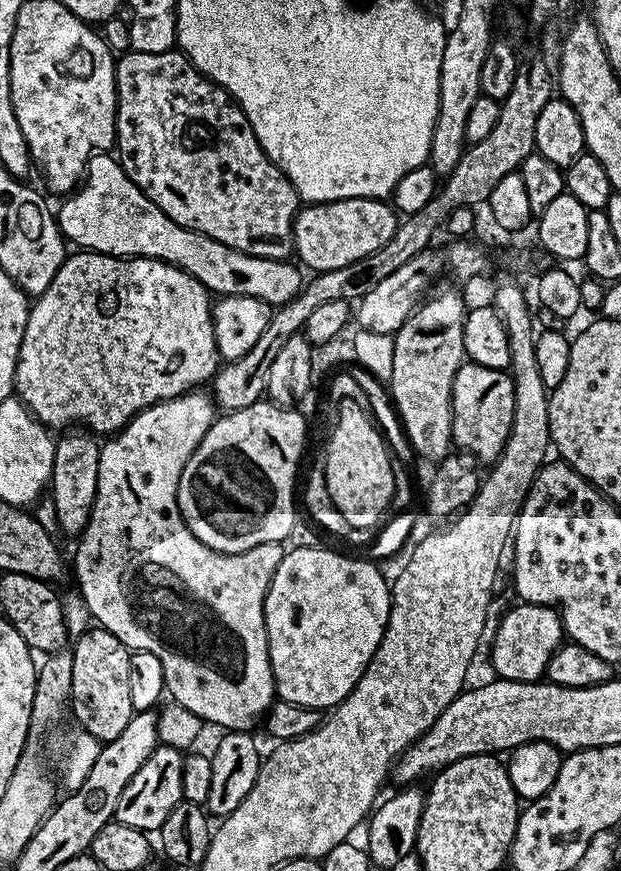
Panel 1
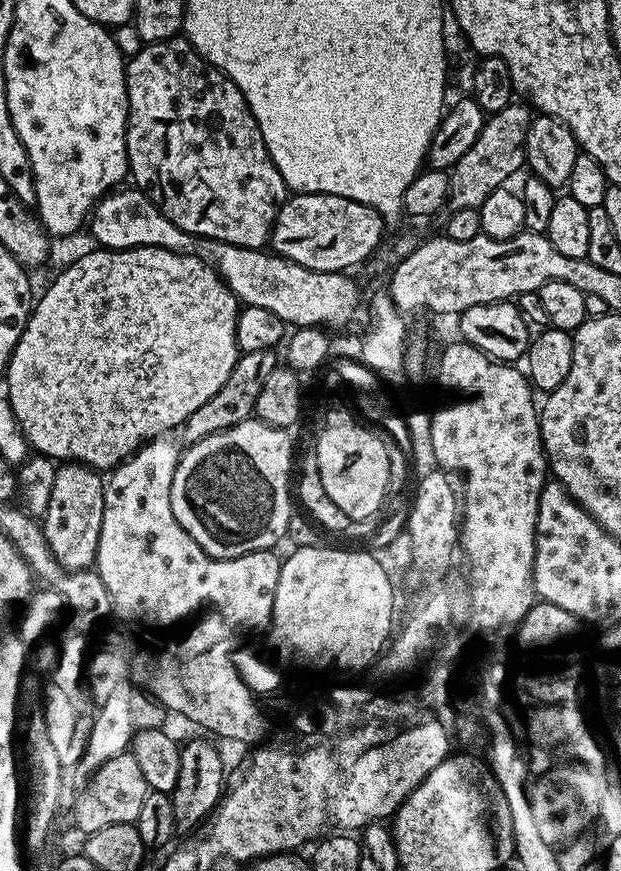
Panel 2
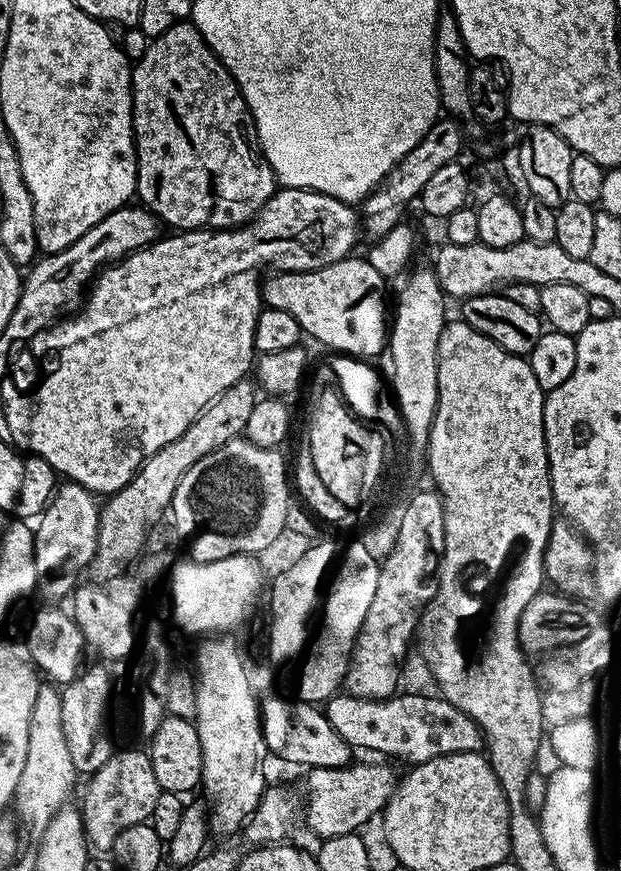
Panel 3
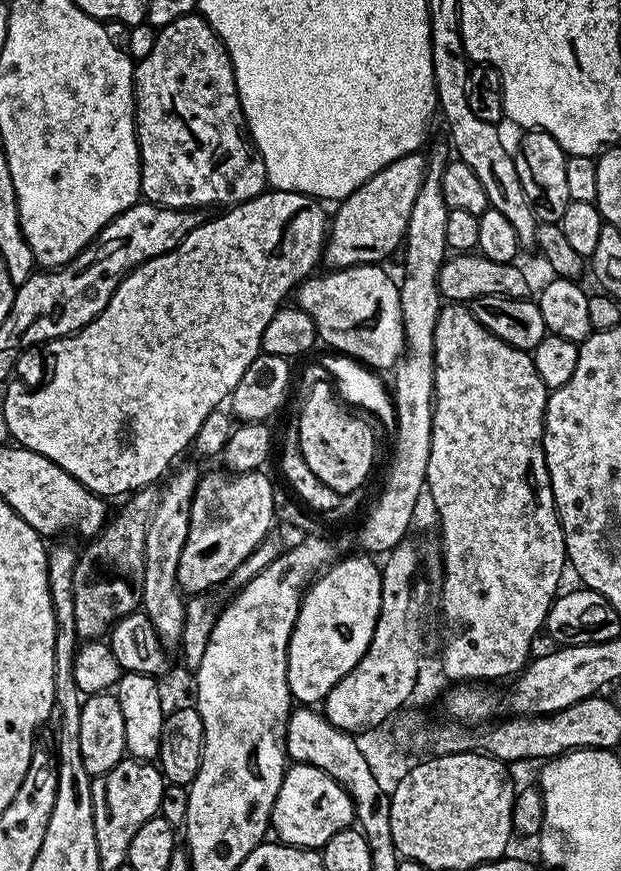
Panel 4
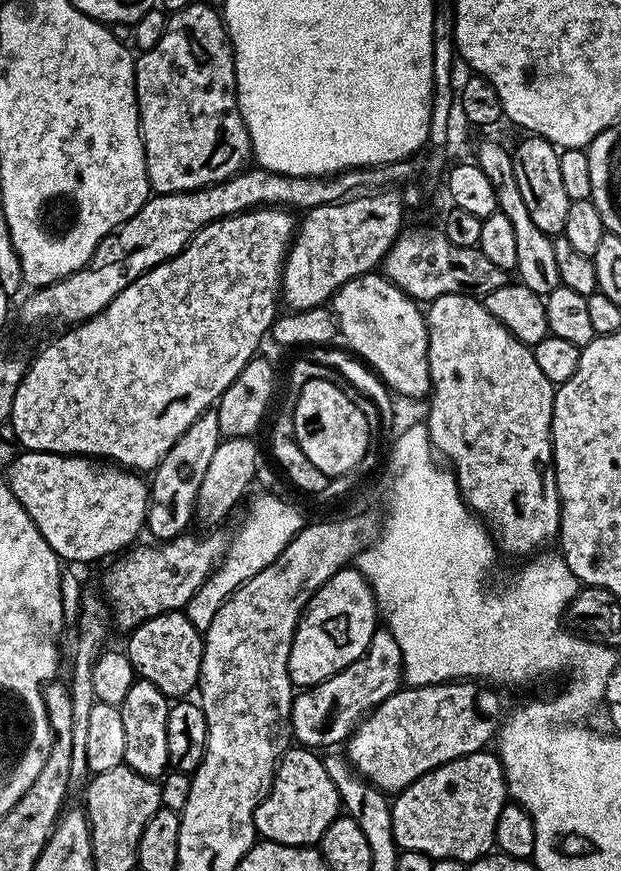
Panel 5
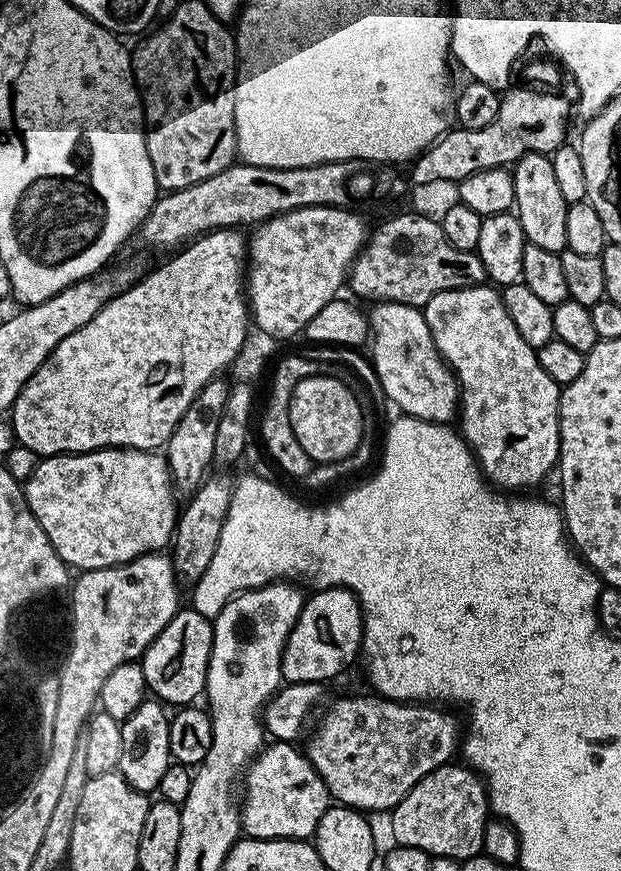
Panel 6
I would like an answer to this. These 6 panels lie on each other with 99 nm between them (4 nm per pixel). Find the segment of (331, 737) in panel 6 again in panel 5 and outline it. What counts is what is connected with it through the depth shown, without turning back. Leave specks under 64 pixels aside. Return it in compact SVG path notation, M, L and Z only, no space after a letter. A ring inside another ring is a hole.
M445 682L442 684L427 684L426 686L401 687L399 692L394 693L390 698L386 698L386 702L379 704L369 716L365 716L363 720L357 724L356 729L352 731L351 736L346 741L346 759L368 783L373 784L375 788L379 788L385 794L399 794L404 789L410 787L418 778L422 778L422 774L426 774L430 770L434 770L438 766L442 766L446 762L454 762L458 758L462 758L466 754L474 754L475 752L483 752L489 747L488 744L493 743L494 737L497 735L498 729L502 723L502 711L500 712L500 696L495 687L481 686L476 682Z

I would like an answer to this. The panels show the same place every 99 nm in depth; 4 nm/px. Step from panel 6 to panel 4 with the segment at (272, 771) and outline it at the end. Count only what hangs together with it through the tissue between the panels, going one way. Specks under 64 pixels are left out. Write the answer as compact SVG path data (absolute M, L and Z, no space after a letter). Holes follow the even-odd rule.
M293 763L282 778L282 786L278 790L278 798L272 807L271 831L276 831L275 839L281 844L291 844L293 848L323 849L334 834L349 827L353 823L356 811L352 800L318 766L311 764Z

